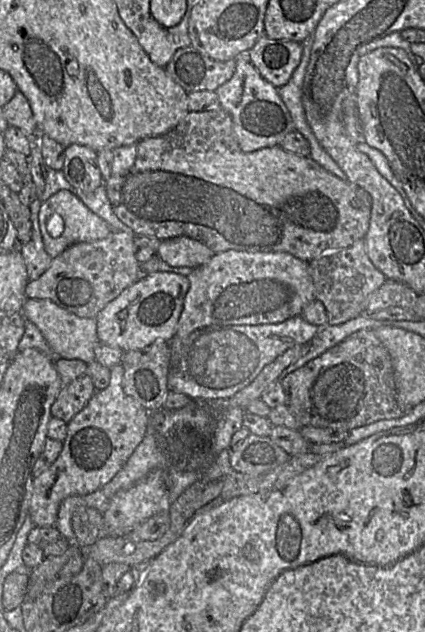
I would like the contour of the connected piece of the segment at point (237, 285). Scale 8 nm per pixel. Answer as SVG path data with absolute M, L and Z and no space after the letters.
M229 250L215 254L207 263L186 275L189 289L178 320L174 336L167 341L170 348L170 370L173 369L176 353L195 331L213 326L276 324L294 316L301 316L305 307L314 299L314 288L308 262L285 252L247 252Z

